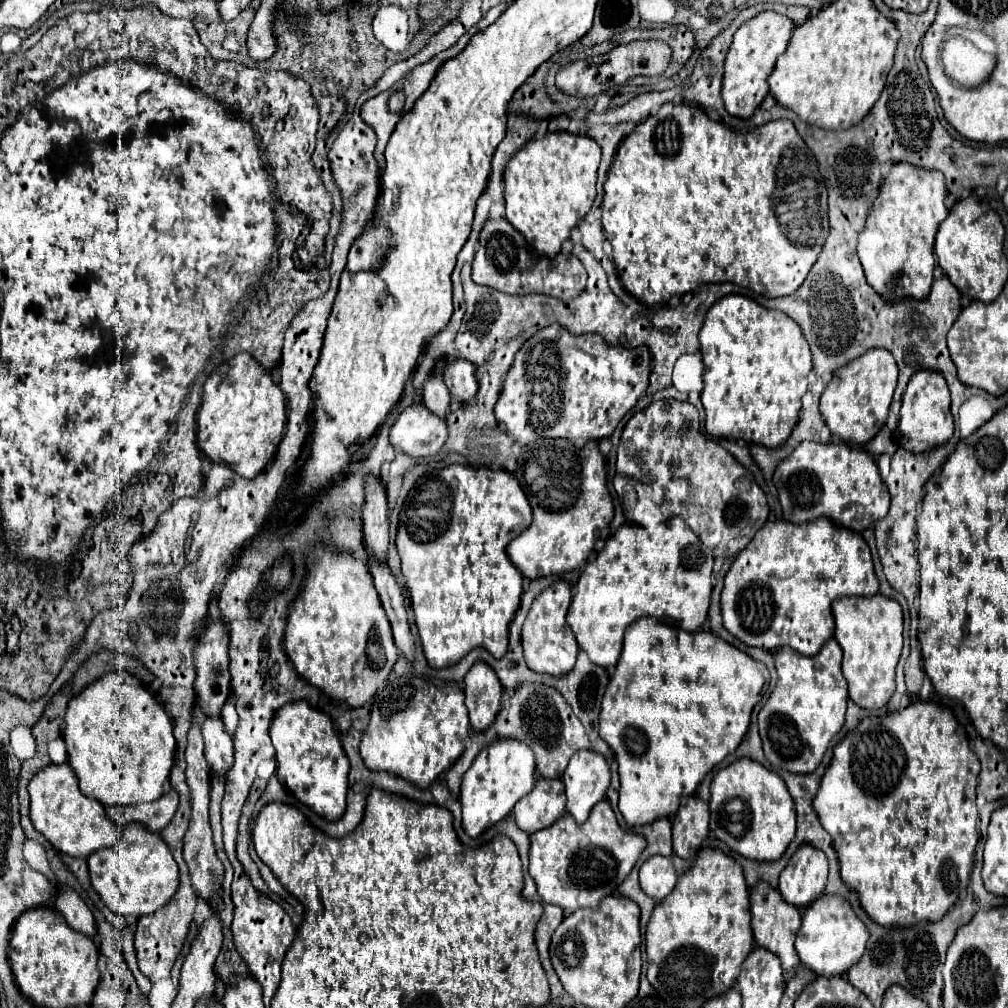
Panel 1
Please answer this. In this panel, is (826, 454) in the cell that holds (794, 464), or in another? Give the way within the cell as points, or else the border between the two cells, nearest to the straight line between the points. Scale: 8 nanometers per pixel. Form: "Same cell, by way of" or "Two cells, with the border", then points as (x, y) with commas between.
Same cell, by way of (808, 464)

